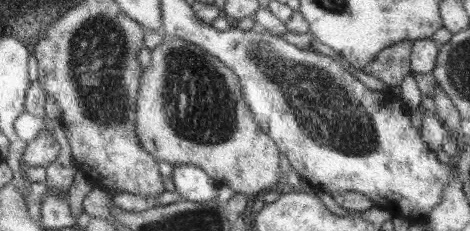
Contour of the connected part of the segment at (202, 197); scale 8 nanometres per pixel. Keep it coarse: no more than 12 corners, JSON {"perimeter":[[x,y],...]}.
{"perimeter":[[178,165],[171,176],[184,200],[217,199],[222,183],[194,165]]}

